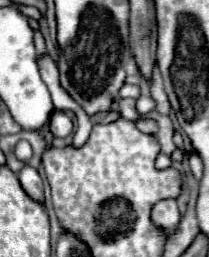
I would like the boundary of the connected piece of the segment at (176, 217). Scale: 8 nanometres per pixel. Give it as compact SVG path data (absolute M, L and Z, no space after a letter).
M164 199L152 207L152 221L166 229L168 233L174 233L178 221L180 221L180 211L174 199Z

